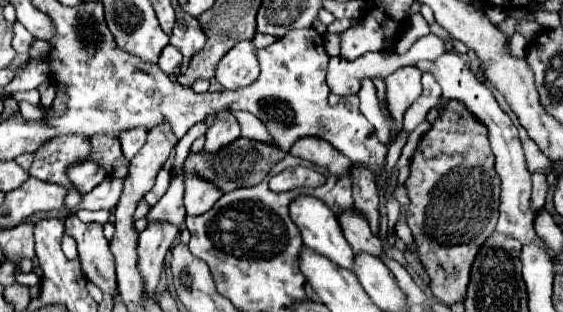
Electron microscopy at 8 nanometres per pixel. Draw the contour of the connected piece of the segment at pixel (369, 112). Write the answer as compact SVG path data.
M363 78L361 80L361 90L359 90L359 100L361 100L361 112L363 116L375 126L375 132L377 132L377 138L389 146L389 134L391 134L391 128L389 128L389 120L387 116L383 114L381 106L379 106L379 100L377 100L377 94L375 94L375 86L369 78Z

